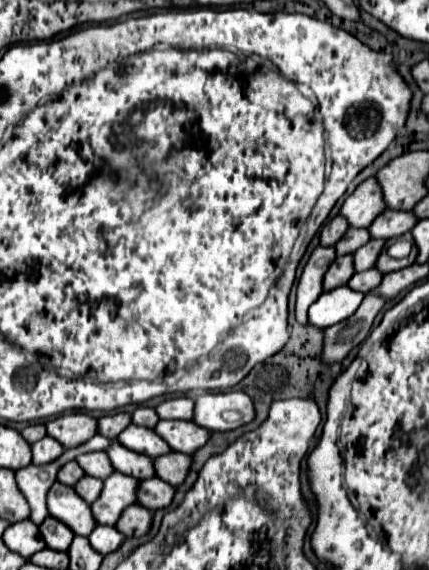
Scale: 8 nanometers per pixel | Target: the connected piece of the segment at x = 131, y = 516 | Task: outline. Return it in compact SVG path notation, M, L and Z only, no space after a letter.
M131 505L123 511L121 519L117 521L117 529L125 537L143 537L149 533L153 521L153 513L141 505Z

